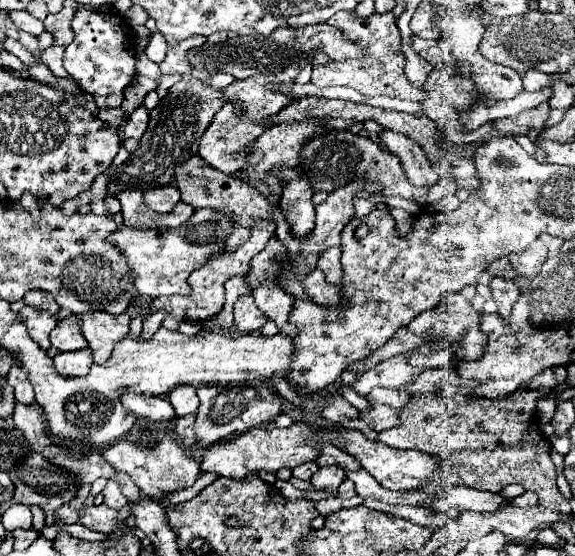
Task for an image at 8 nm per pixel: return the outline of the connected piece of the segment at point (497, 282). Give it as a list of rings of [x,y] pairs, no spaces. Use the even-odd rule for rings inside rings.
[[[494,277],[490,283],[490,289],[492,289],[492,297],[498,305],[498,315],[508,317],[512,313],[512,305],[518,301],[518,295],[520,295],[518,287],[512,281],[506,281],[502,277]]]

